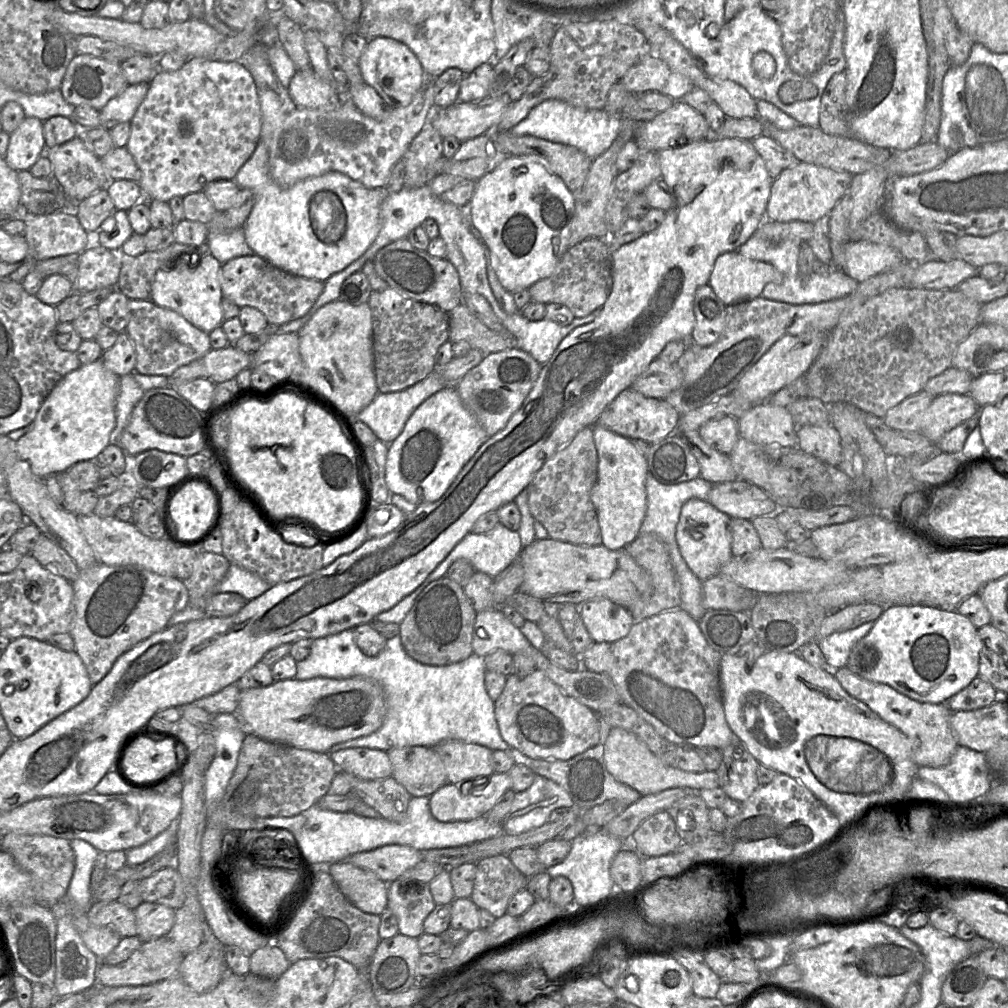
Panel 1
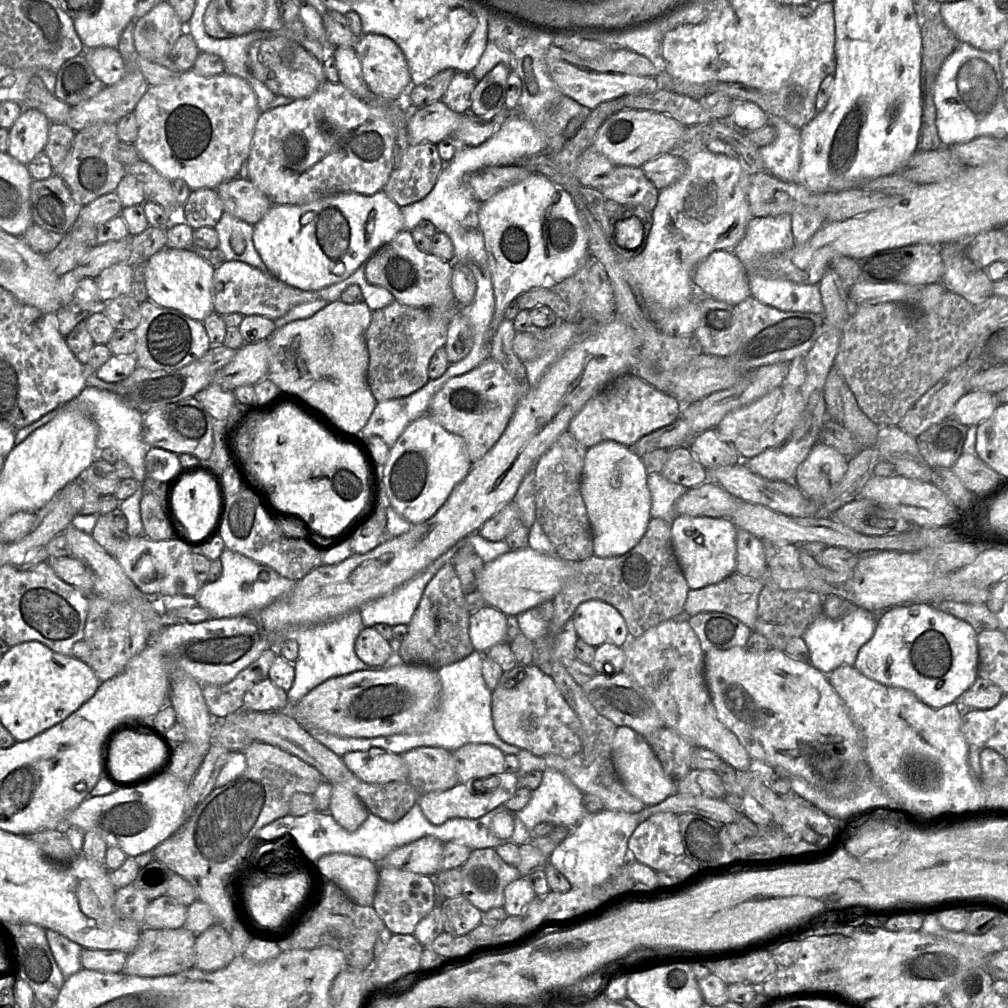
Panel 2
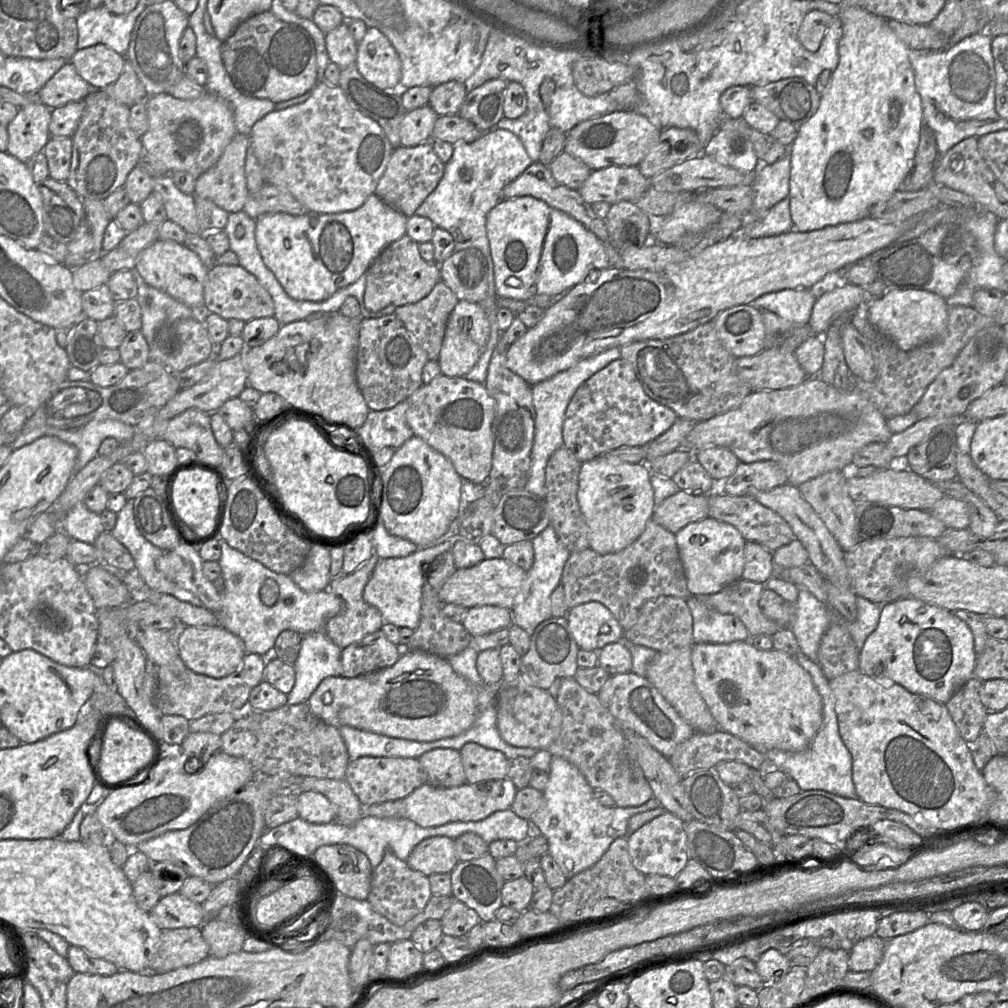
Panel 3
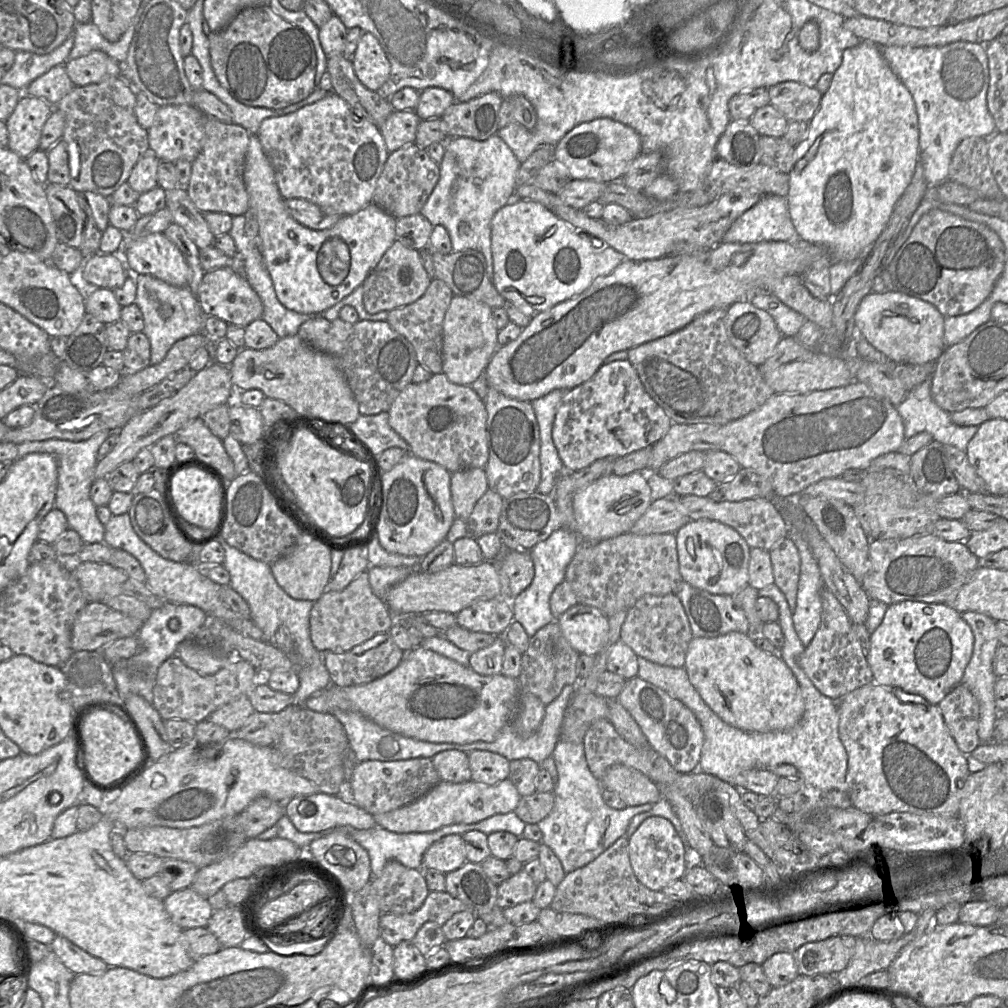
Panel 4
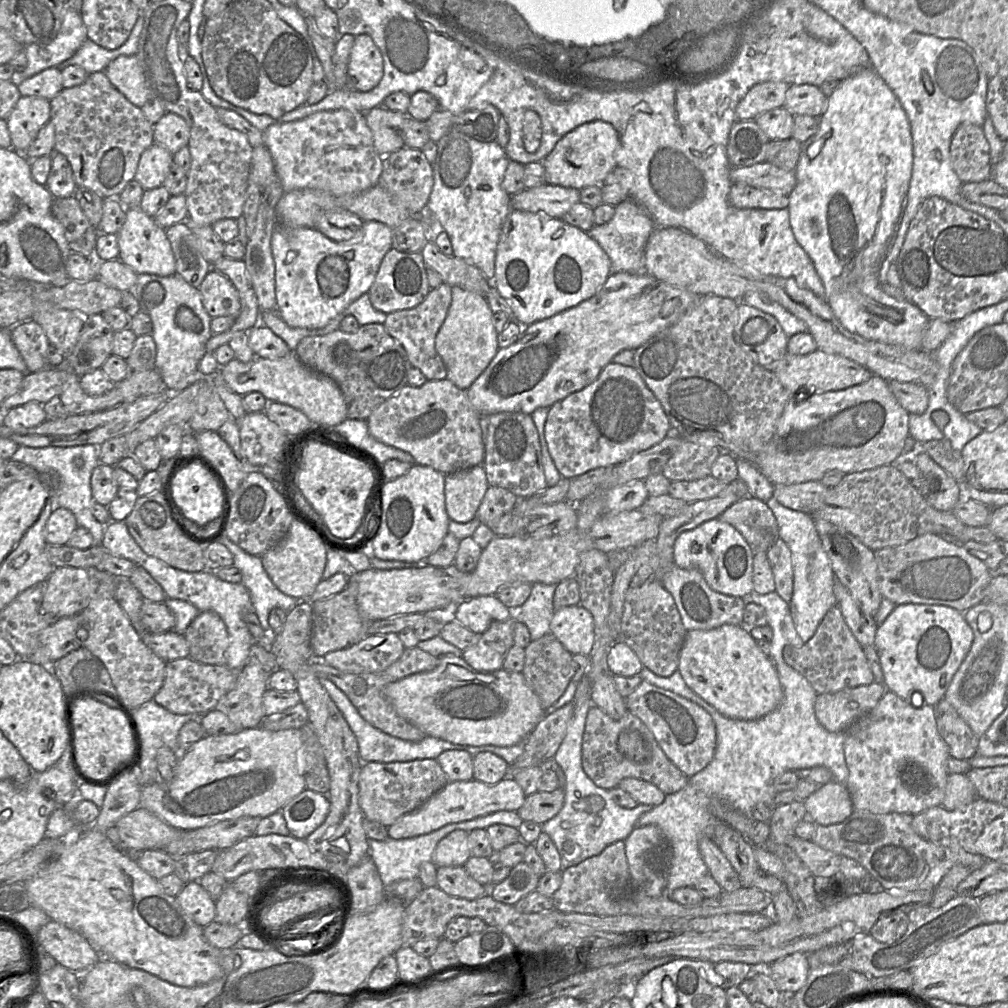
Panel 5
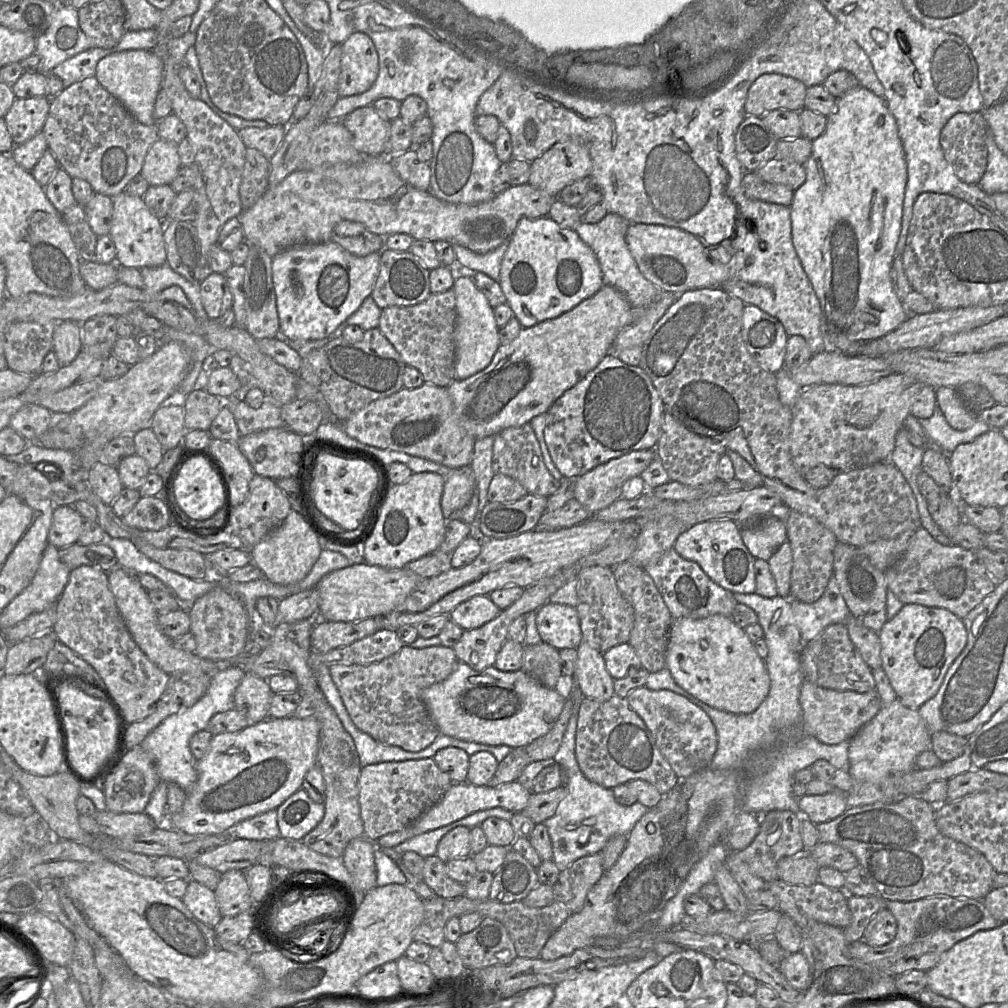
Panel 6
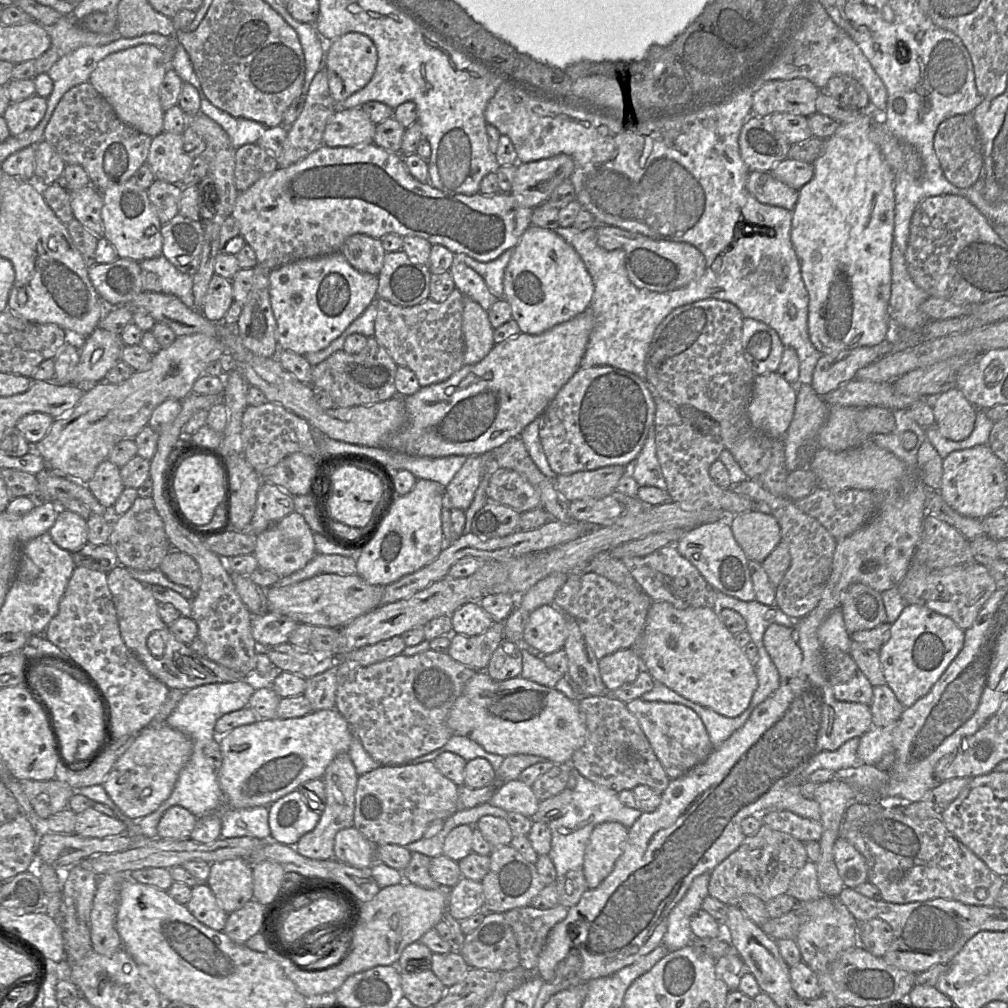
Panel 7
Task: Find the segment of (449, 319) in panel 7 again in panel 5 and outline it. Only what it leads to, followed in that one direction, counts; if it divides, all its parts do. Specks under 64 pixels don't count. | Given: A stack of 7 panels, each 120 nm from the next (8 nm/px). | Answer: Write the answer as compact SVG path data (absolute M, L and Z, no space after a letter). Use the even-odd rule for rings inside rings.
M443 282L437 288L430 289L425 299L416 307L387 314L383 324L388 334L405 349L412 367L418 368L430 381L447 377L446 367L435 349L435 338L447 316L451 300L451 286Z

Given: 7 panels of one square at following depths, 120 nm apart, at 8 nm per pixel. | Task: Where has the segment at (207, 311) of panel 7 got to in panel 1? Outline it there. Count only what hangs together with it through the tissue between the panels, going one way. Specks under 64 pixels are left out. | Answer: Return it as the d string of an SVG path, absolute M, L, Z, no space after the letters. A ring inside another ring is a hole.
M252 254L229 260L221 265L219 281L223 298L240 308L250 306L267 318L270 326L280 326L304 316L314 305L324 288L324 282L290 274Z

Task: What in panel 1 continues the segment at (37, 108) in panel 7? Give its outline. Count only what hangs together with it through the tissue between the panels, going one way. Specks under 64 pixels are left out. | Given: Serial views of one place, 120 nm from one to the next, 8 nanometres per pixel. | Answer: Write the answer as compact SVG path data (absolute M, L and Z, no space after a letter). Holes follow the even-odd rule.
M25 117L9 135L5 162L15 171L29 170L46 150L43 122L34 117Z

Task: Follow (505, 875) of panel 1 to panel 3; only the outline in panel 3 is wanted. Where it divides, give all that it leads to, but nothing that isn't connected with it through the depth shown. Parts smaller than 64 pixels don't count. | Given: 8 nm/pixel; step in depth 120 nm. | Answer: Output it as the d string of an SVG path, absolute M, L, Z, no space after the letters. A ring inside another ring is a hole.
M490 853L477 859L459 862L450 876L453 898L476 911L482 923L494 920L497 909L502 905L501 891L505 881L498 874L496 860Z

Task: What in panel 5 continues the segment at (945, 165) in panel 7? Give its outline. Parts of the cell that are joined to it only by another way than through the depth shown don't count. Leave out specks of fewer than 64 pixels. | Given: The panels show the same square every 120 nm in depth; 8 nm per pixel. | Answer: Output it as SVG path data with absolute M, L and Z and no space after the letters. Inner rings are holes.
M961 124L952 136L950 156L963 183L992 178L991 150L982 126Z

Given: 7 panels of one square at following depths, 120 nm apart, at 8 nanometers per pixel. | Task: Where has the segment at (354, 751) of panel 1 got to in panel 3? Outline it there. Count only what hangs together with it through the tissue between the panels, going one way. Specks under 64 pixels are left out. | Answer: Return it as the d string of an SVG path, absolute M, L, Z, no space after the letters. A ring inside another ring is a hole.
M363 756L351 760L345 780L352 788L363 807L402 799L427 783L426 773L417 758Z

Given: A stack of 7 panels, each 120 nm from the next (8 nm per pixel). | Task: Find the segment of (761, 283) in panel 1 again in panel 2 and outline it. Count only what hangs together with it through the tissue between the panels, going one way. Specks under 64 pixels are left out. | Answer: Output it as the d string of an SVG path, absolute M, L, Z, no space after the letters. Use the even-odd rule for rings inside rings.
M733 250L710 254L696 267L693 281L701 295L729 305L752 296L746 268Z

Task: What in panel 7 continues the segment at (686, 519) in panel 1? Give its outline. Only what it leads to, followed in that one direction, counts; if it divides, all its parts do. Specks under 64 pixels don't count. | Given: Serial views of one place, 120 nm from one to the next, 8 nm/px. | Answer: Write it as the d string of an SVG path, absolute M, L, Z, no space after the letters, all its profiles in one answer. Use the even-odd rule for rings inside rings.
M729 520L704 523L687 530L676 543L679 553L695 566L715 590L742 601L755 600L748 559L736 542Z

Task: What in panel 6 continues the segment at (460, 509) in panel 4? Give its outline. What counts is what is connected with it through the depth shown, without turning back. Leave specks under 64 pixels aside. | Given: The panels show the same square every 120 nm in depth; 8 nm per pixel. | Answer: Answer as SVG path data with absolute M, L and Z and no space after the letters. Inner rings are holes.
M461 468L445 478L441 499L441 509L445 520L470 502L474 489L475 478L471 468Z

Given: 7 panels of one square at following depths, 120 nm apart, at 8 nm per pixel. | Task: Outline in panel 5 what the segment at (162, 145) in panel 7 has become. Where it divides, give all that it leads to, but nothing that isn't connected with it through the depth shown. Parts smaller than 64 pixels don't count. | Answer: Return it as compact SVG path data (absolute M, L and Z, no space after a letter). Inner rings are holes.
M153 144L141 155L134 180L144 190L159 188L163 186L173 164L173 154L163 146Z

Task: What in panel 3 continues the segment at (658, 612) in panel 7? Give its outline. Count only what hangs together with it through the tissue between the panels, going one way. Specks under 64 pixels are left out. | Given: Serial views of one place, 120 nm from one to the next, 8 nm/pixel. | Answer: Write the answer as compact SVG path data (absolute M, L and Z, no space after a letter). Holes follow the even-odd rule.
M748 641L694 644L691 650L694 683L719 729L737 736L755 749L802 751L822 723L822 699L811 675L794 657L782 651L764 651Z

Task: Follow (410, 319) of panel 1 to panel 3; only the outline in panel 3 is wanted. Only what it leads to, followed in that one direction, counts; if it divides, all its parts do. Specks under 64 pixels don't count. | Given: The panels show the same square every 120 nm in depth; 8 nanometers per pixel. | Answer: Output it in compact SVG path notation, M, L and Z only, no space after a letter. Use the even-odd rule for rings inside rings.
M395 313L380 318L362 319L356 355L356 382L372 411L391 409L423 385L422 369L427 353L407 331Z

